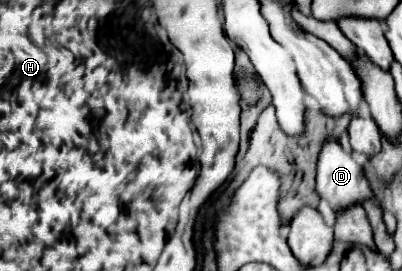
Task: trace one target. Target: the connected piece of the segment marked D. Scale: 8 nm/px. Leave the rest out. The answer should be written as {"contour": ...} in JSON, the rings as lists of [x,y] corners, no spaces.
{"contour":[[[328,140],[328,144],[324,144],[324,148],[320,152],[318,174],[316,174],[316,192],[320,198],[326,198],[328,206],[334,212],[344,212],[354,204],[364,204],[366,200],[376,200],[376,196],[364,176],[362,164],[352,154],[344,152],[344,148],[336,140]]]}

